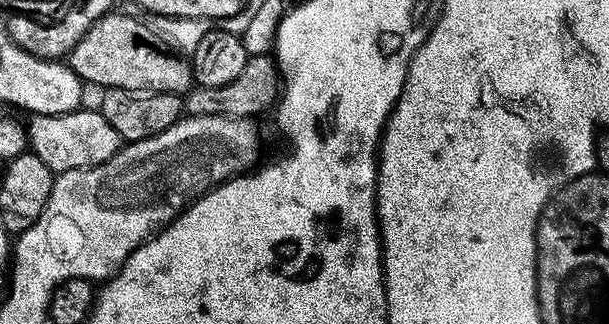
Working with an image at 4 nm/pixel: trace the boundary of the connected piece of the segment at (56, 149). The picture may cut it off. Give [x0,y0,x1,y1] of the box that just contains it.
[29,108,123,175]

